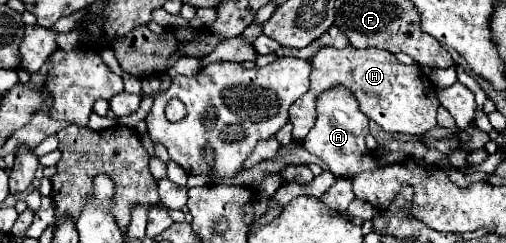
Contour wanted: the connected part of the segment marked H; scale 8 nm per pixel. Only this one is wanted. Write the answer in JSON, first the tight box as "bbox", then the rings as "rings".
{"bbox":[288,47,436,139],"rings":[[[322,47],[312,59],[310,89],[288,109],[292,123],[292,139],[304,139],[316,121],[316,95],[326,91],[330,85],[346,85],[360,103],[360,111],[388,133],[422,135],[436,127],[436,89],[418,65],[400,63],[390,51],[382,49],[334,49]]]}

